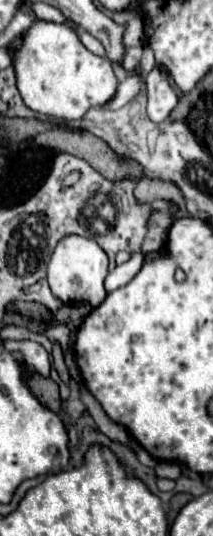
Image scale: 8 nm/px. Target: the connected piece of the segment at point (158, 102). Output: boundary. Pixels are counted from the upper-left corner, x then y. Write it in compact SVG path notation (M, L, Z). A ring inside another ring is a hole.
M155 67L149 75L147 75L147 117L153 123L163 123L169 113L175 109L177 105L177 95L169 85L167 73L161 67Z

